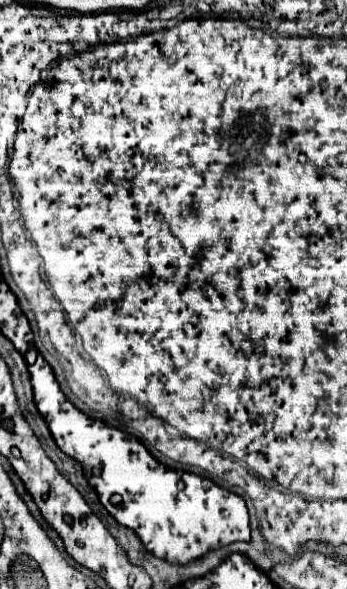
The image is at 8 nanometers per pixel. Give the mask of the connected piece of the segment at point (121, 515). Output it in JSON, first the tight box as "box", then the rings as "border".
{"box":[29,356,249,564],"border":[[[37,356],[37,362],[33,362],[29,366],[29,372],[31,372],[35,404],[37,404],[39,412],[43,414],[57,446],[67,456],[75,458],[83,466],[85,478],[99,494],[99,500],[107,508],[107,512],[119,524],[131,528],[153,556],[167,560],[171,564],[187,564],[191,560],[205,556],[211,548],[227,546],[227,544],[239,542],[239,540],[249,542],[249,514],[247,514],[245,500],[241,496],[219,488],[209,478],[203,478],[203,476],[197,476],[191,472],[183,472],[183,470],[171,470],[171,468],[159,464],[135,436],[121,432],[121,430],[105,424],[103,420],[85,416],[59,390],[55,374],[53,374],[51,366],[43,360],[43,356]]]}

